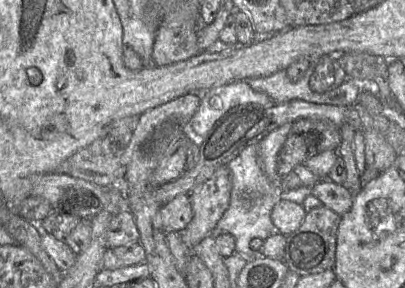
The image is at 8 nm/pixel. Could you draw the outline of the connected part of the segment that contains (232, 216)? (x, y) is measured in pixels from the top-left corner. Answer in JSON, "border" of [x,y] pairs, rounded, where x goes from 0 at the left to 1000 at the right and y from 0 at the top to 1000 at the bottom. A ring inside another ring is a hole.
{"border":[[[637,490],[607,503],[563,573],[573,608],[573,670],[568,712],[533,788],[533,816],[558,806],[578,819],[580,875],[615,906],[649,889],[642,868],[620,858],[625,826],[654,837],[662,823],[691,809],[669,764],[677,708],[691,691],[694,656],[686,628],[669,625],[649,594],[637,538]]]}

